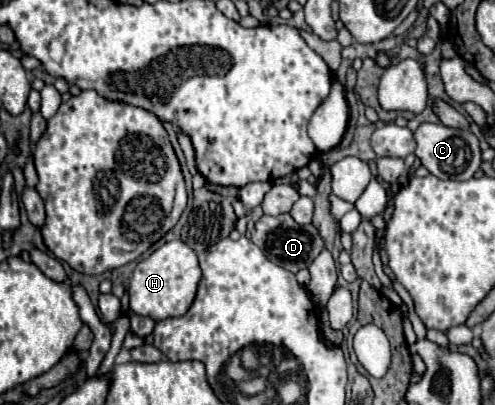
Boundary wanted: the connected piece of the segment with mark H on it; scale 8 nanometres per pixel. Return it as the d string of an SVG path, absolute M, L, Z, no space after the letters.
M181 240L165 242L149 258L141 260L135 266L127 288L129 306L135 314L153 318L155 322L173 316L183 316L195 300L199 280L201 280L201 270L197 264L197 254Z

